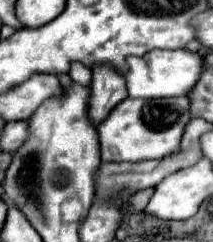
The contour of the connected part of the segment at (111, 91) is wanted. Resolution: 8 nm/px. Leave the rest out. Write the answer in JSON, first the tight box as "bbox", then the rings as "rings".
{"bbox":[89,65,127,127],"rings":[[[97,65],[89,95],[89,121],[97,127],[121,99],[127,99],[125,77],[107,65]]]}

